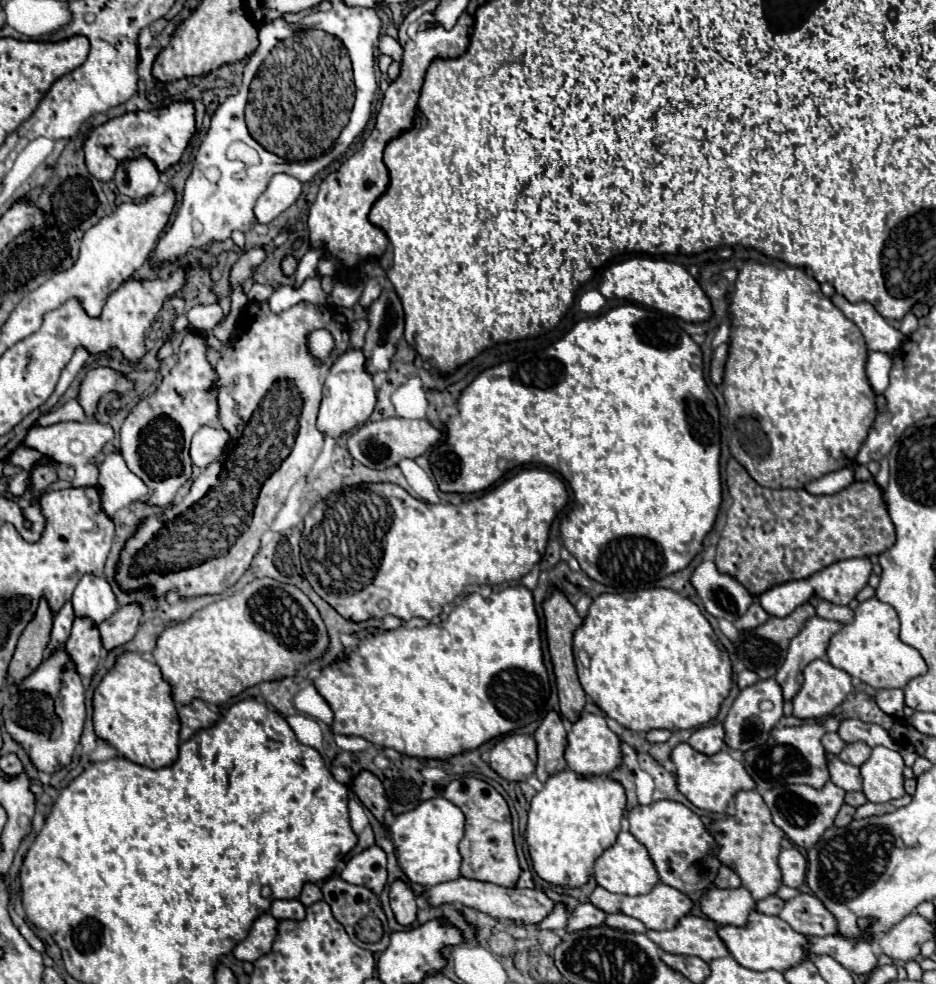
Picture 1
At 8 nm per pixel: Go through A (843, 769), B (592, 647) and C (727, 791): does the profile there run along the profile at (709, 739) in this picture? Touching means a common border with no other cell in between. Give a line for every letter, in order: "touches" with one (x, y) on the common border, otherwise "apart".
A: apart
B: touches (703, 724)
C: touches (704, 753)

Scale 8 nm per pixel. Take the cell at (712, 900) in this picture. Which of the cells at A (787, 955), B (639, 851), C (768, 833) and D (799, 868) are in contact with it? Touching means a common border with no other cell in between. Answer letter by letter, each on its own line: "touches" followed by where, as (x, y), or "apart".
A: touches (737, 925)
B: apart
C: touches (749, 892)
D: apart

